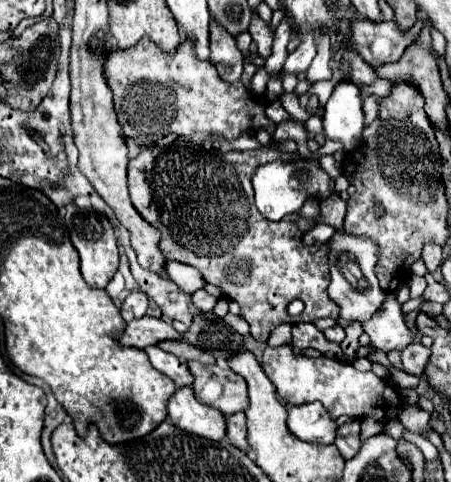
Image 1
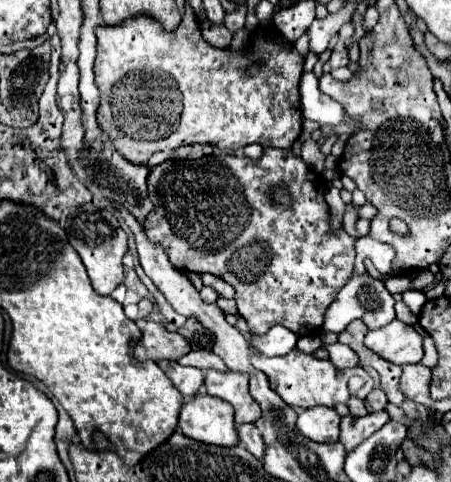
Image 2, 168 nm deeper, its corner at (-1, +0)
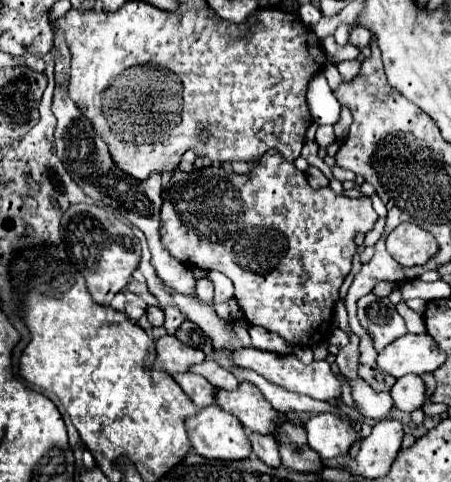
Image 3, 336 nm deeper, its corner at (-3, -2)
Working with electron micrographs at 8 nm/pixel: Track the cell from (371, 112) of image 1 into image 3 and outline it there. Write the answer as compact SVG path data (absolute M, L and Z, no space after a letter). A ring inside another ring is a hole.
M324 125L324 127L318 127L316 131L316 143L320 147L328 147L330 143L334 143L336 137L334 137L334 131L330 129L330 125Z

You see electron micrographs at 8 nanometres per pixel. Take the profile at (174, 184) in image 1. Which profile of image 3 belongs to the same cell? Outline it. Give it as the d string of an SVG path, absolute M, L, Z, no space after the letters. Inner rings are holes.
M266 151L266 155L262 155L262 159L258 161L258 167L252 169L250 175L238 175L238 173L226 173L220 165L212 165L208 169L200 169L196 173L184 173L184 171L174 171L168 189L162 193L164 205L162 205L162 243L164 247L172 253L172 257L176 257L178 261L182 261L186 267L192 269L204 269L204 271L220 271L226 273L226 277L234 283L234 297L238 299L246 321L250 325L260 325L272 333L278 333L282 339L286 339L290 345L298 345L298 347L314 347L322 341L326 341L328 331L332 327L332 315L334 315L334 307L338 301L338 289L344 283L346 275L352 269L352 257L356 253L356 243L354 237L358 233L368 233L372 231L374 223L378 221L376 211L372 209L372 201L366 195L360 195L358 199L350 199L344 195L336 195L330 187L324 189L312 189L306 181L306 175L294 167L294 163L282 159L282 155L278 155L278 151Z

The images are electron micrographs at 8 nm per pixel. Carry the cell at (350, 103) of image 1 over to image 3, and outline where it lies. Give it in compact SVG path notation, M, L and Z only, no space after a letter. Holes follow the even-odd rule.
M324 73L314 75L308 85L308 107L318 125L336 125L340 121L340 103L334 99Z

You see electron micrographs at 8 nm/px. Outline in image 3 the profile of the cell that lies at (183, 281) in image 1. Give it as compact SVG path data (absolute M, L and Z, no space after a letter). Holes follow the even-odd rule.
M210 271L208 279L214 283L214 303L224 303L224 301L232 299L234 287L226 275L222 275L218 271Z

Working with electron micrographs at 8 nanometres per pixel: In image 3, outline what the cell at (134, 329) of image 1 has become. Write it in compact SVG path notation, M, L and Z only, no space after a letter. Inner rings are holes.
M164 335L156 339L156 351L158 357L154 367L166 371L168 375L186 373L194 363L202 363L206 359L206 355L200 349L192 349L172 335Z

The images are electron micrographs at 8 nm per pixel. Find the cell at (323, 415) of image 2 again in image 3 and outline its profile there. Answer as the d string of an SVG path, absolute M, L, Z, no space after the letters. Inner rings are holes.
M336 413L314 415L306 423L306 433L308 433L308 445L314 451L318 451L322 459L334 459L346 455L352 443L358 439L350 423Z

